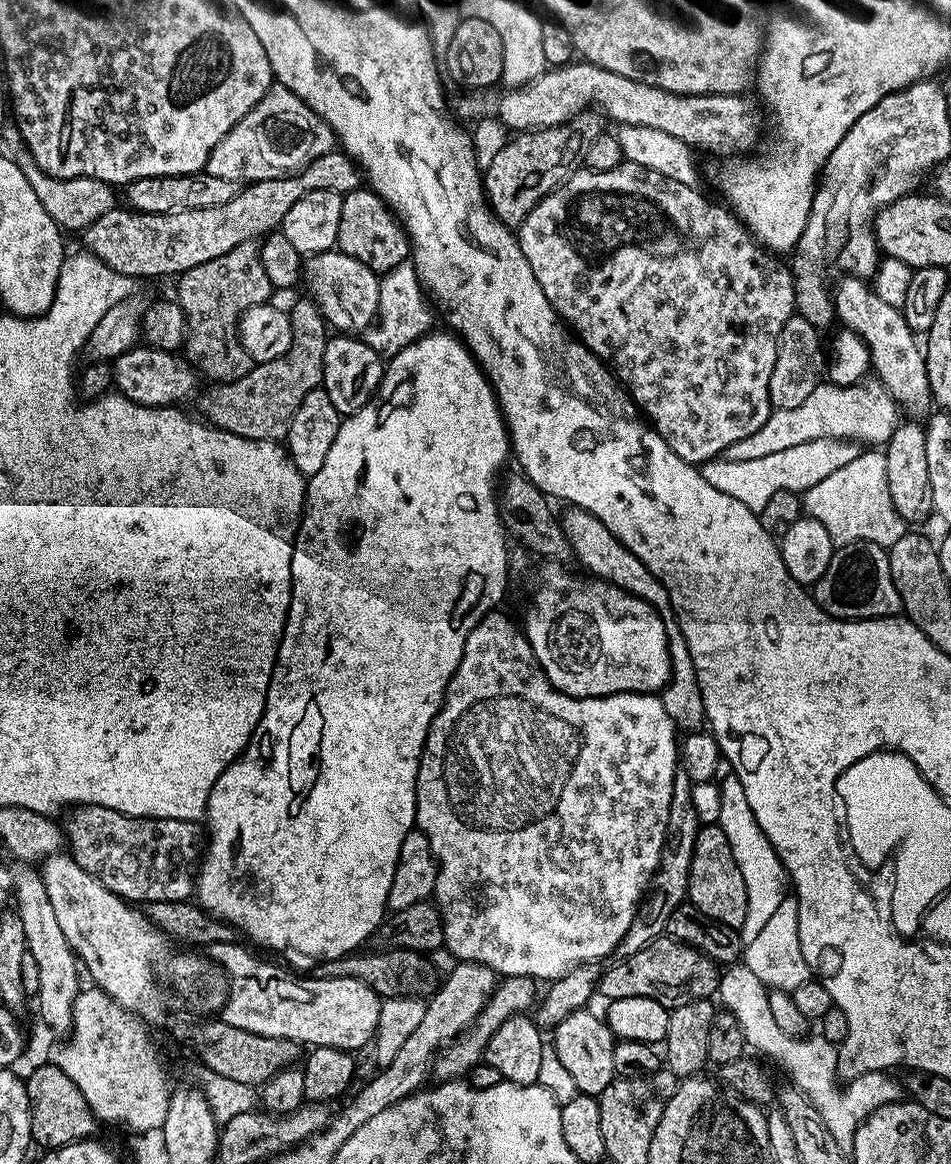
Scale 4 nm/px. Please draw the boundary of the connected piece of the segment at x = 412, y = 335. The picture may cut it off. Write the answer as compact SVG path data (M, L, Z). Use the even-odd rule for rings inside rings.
M405 262L394 266L392 272L385 272L380 276L376 319L371 326L364 329L363 342L381 358L397 356L399 352L406 350L406 346L410 346L415 340L422 338L433 327L432 312L434 316L433 305L420 284L413 264Z

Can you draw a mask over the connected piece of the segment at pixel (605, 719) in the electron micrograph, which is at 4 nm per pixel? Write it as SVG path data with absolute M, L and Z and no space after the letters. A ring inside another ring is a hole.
M493 610L487 616L483 616L478 622L478 626L474 626L474 630L466 638L466 646L462 650L462 662L458 662L458 670L454 670L454 674L448 683L448 688L444 692L444 704L438 710L438 714L430 726L428 737L424 743L424 753L420 756L420 765L416 775L415 827L422 834L426 834L426 838L430 842L430 851L433 858L436 859L434 903L440 909L440 917L444 923L444 948L451 951L456 956L457 961L465 964L481 964L487 968L494 969L501 977L530 976L537 982L559 980L561 976L565 976L577 964L591 964L600 962L603 956L609 955L611 957L615 953L616 947L624 941L626 930L630 930L632 920L636 917L636 909L639 908L640 901L644 899L652 883L652 876L656 873L656 867L660 865L664 831L670 814L670 794L674 790L674 778L677 771L678 729L673 724L670 714L666 714L664 701L659 695L642 692L616 692L613 696L568 696L565 692L559 692L557 688L553 688L552 683L546 678L546 674L542 670L540 663L536 661L536 655L533 654L530 642L523 631L517 625L515 628L500 613L500 610Z

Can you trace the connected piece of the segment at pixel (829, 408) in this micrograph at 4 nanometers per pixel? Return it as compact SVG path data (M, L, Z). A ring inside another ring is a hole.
M865 378L850 386L822 382L803 400L802 406L772 411L754 434L726 449L723 459L751 462L753 458L766 458L769 454L778 454L778 450L790 450L790 446L802 446L802 442L814 442L818 438L851 440L861 446L884 446L890 434L894 434L897 423L898 406L880 380Z

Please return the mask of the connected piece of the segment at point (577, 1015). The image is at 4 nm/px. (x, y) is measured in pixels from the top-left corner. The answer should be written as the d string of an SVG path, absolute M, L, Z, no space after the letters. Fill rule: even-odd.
M577 1010L562 1018L562 1022L558 1022L551 1033L550 1046L558 1054L562 1066L566 1066L570 1078L574 1078L577 1093L598 1098L602 1090L606 1090L606 1086L610 1086L610 1082L617 1077L614 1070L614 1046L618 1040L601 1017L599 1020L588 1011Z

